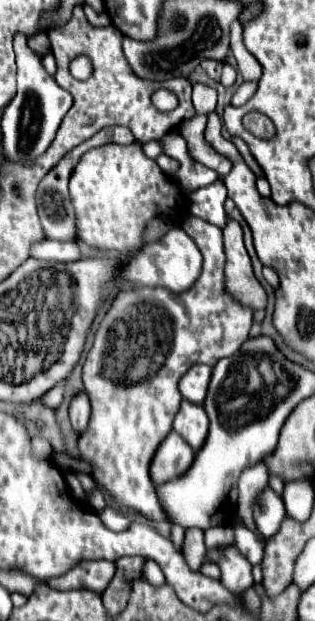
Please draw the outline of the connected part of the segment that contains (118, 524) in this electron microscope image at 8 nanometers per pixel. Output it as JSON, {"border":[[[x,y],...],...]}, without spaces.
{"border":[[[104,509],[104,511],[98,511],[96,513],[100,519],[102,519],[102,523],[108,527],[108,529],[112,529],[112,531],[122,531],[122,529],[126,529],[128,525],[130,525],[130,519],[126,519],[124,515],[120,515],[118,511],[114,511],[114,509]]]}

